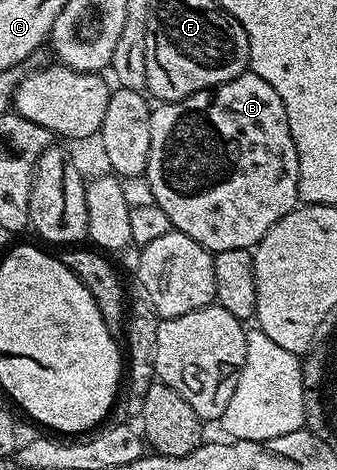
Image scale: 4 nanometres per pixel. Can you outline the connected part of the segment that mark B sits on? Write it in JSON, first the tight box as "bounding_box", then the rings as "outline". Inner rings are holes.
{"bounding_box":[146,71,298,255],"outline":[[[251,71],[239,73],[234,79],[230,79],[221,85],[215,85],[212,89],[203,89],[194,95],[190,95],[181,101],[170,101],[160,103],[151,110],[150,119],[150,153],[149,163],[146,172],[146,180],[155,208],[160,208],[164,212],[164,217],[169,221],[171,228],[178,233],[190,235],[190,239],[198,242],[203,249],[215,255],[222,251],[234,251],[235,249],[251,250],[286,215],[291,209],[298,205],[298,151],[294,147],[294,139],[290,135],[290,123],[286,119],[286,107],[282,107],[282,99],[278,99],[278,91],[266,83],[258,74]]]}

